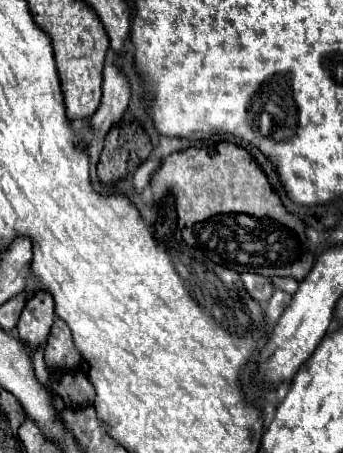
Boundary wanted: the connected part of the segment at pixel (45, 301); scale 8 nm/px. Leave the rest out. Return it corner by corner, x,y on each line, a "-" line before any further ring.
38,289
32,293
32,297
26,301
26,307
22,309
18,333
24,341
28,341
30,347
32,345
40,347
46,343
52,321
54,321
54,301
50,293

